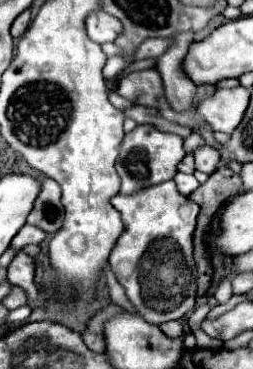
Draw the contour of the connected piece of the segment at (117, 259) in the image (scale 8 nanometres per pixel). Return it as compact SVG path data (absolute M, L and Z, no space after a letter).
M173 180L141 188L133 194L119 192L111 198L111 204L121 212L125 232L117 240L109 264L141 318L159 326L191 314L197 298L191 258L191 236L199 214L197 204L183 196Z

